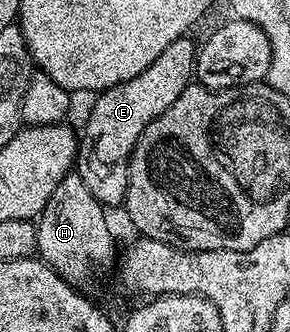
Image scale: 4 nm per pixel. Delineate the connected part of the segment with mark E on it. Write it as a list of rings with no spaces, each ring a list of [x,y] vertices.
[[[190,35],[177,38],[177,42],[173,42],[173,46],[166,48],[151,65],[145,66],[145,70],[141,70],[141,74],[137,74],[137,78],[129,78],[129,82],[121,82],[94,97],[95,105],[92,106],[91,113],[87,116],[87,125],[84,126],[83,132],[81,128],[77,153],[77,174],[85,182],[85,186],[89,186],[89,194],[93,194],[93,198],[97,198],[99,204],[104,206],[122,205],[126,201],[129,162],[145,126],[149,126],[149,122],[153,122],[153,118],[165,114],[165,110],[169,110],[169,106],[173,106],[173,102],[177,102],[177,98],[181,98],[183,91],[192,84],[197,44],[191,39]]]

